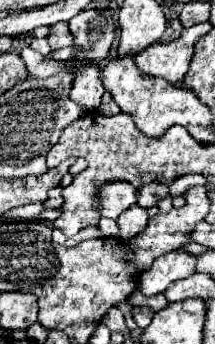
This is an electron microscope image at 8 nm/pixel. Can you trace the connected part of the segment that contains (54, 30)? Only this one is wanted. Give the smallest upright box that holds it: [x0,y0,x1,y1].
[47,22,73,50]

